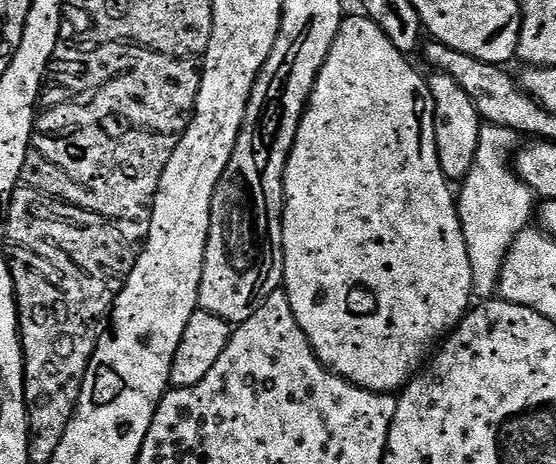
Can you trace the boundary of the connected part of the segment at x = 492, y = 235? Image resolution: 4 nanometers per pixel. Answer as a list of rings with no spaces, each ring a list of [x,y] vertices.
[[[483,124],[477,146],[477,158],[473,158],[473,170],[461,181],[457,192],[459,217],[465,234],[465,246],[469,250],[469,266],[473,270],[472,293],[479,298],[491,298],[498,293],[502,264],[507,251],[514,240],[532,223],[533,213],[537,208],[535,191],[523,181],[522,176],[513,167],[513,153],[520,147],[521,137],[518,132],[502,128],[496,124]]]

